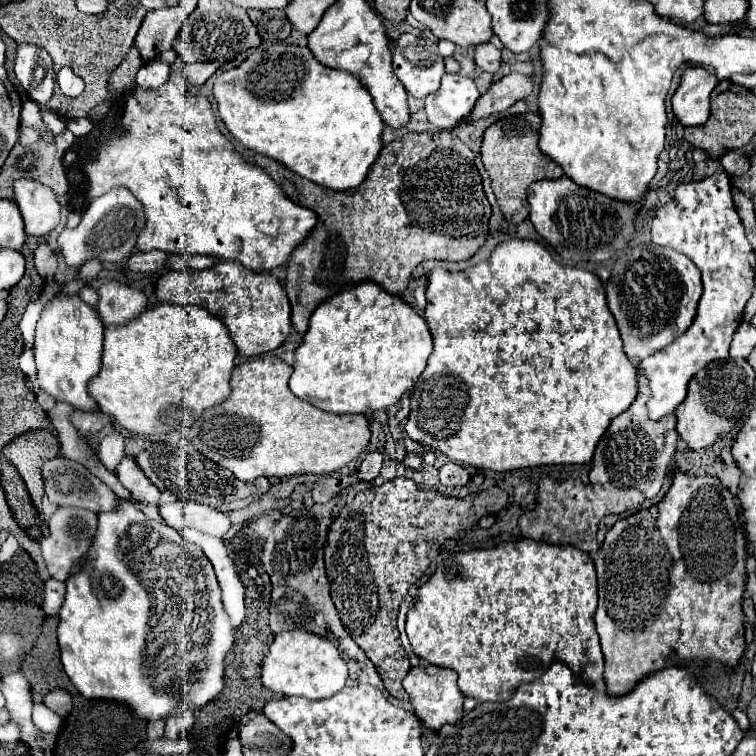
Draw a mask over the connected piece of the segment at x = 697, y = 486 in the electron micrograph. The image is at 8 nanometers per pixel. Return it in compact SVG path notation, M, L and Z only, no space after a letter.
M675 474L673 484L665 498L653 506L651 510L641 510L639 514L617 520L611 530L605 536L605 542L599 550L599 556L595 556L595 570L597 570L597 582L599 582L599 599L597 612L595 612L595 624L597 634L601 638L601 648L605 654L605 684L609 694L625 694L633 688L635 682L645 678L651 672L663 670L665 666L685 666L685 664L701 664L703 660L719 660L729 666L737 666L739 658L745 652L745 622L743 622L743 610L741 600L745 594L745 550L747 550L747 534L743 528L743 522L739 518L739 506L735 500L735 494L731 494L717 476L687 476L687 474Z

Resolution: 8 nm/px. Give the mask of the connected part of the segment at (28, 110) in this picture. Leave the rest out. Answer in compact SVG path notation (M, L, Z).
M25 100L21 106L21 124L31 126L31 128L39 128L43 132L43 140L53 140L53 134L43 126L43 122L39 118L39 108L31 100Z

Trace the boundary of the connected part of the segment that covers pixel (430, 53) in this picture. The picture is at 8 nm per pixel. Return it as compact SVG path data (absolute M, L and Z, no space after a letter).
M405 32L393 46L393 70L405 90L415 98L427 98L439 88L445 74L443 56L437 54L435 42Z

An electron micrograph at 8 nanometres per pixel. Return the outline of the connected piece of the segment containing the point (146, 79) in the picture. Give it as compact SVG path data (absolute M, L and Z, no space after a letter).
M151 60L151 62L145 62L139 72L137 72L137 78L135 78L135 86L139 88L145 88L145 90L155 90L159 86L163 86L169 78L169 70L171 66L161 62L161 60Z

